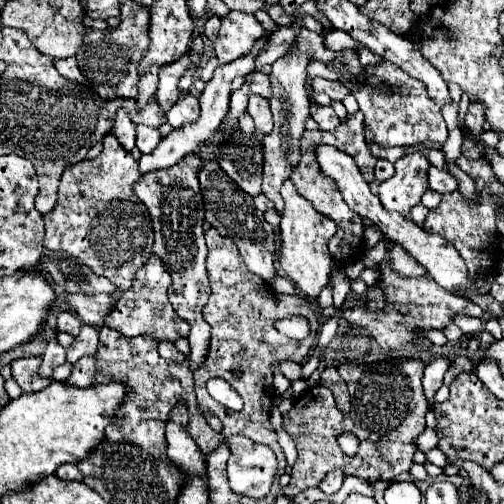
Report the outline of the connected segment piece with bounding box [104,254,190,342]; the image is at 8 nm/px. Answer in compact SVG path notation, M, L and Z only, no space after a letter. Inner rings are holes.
M152 254L150 260L136 272L130 290L124 292L124 296L116 304L116 310L108 314L104 324L112 330L118 330L124 336L152 336L156 340L170 340L170 342L176 342L178 338L188 338L190 334L188 322L184 322L168 302L170 282L172 278L166 266L160 262L160 258L156 258L156 254Z

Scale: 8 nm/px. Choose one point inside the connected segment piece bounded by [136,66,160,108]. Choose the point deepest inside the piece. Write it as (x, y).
(147, 85)

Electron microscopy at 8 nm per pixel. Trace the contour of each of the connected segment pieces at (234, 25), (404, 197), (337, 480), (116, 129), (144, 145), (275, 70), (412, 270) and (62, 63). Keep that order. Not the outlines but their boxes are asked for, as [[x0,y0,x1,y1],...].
[[214,12,264,64],[378,152,430,216],[320,470,344,496],[110,110,134,152],[136,124,160,154],[262,30,326,214],[390,244,426,276],[54,58,86,84]]

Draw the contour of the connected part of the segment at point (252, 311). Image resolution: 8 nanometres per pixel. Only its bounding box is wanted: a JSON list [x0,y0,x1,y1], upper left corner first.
[194,228,318,472]

